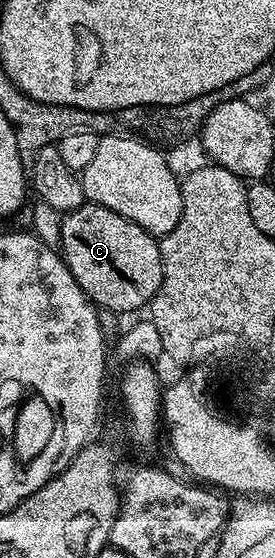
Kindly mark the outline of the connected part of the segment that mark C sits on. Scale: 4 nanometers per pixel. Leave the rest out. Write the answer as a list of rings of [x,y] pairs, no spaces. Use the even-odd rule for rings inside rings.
[[[84,202],[77,210],[66,213],[61,219],[61,238],[58,251],[73,274],[77,286],[87,295],[88,300],[100,309],[108,308],[111,312],[135,312],[138,308],[146,309],[157,294],[163,277],[159,240],[150,236],[137,222],[113,214],[105,206]]]

